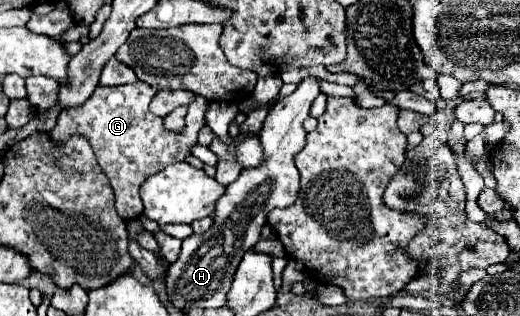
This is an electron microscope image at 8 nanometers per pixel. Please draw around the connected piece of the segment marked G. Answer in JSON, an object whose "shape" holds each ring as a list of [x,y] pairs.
{"shape":[[[142,80],[114,88],[96,86],[94,94],[82,106],[62,110],[56,126],[48,132],[54,144],[64,144],[76,134],[84,136],[90,142],[96,154],[96,162],[102,168],[104,176],[110,180],[110,186],[114,190],[116,212],[124,216],[124,220],[134,220],[136,216],[142,214],[140,186],[146,182],[146,178],[190,156],[192,148],[198,144],[198,130],[206,124],[204,116],[210,106],[210,100],[206,100],[204,96],[196,96],[188,104],[184,130],[182,132],[166,130],[164,118],[154,116],[150,112],[150,102],[156,96],[156,92],[158,90],[154,86]]]}

